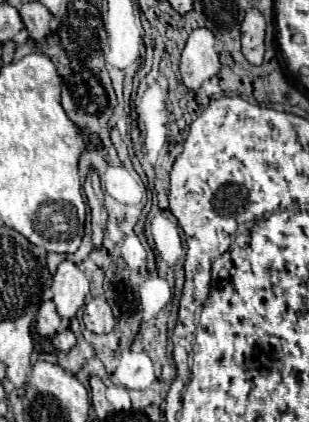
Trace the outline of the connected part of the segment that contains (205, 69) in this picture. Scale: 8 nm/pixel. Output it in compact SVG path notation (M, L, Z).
M197 28L191 32L185 50L181 52L181 78L189 90L197 90L205 80L215 76L221 68L219 54L215 50L215 36Z

